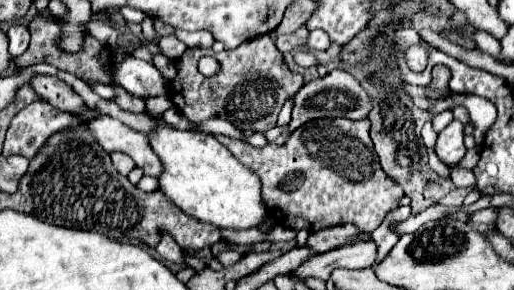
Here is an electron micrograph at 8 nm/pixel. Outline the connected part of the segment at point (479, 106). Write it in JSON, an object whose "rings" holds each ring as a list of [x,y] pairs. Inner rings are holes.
{"rings":[[[453,93],[449,97],[445,97],[443,101],[435,103],[433,107],[429,107],[433,113],[445,111],[453,105],[463,105],[465,109],[469,109],[471,115],[471,123],[475,125],[475,141],[477,147],[483,147],[483,139],[485,139],[485,131],[495,123],[497,119],[497,109],[495,105],[491,105],[487,99],[477,97],[477,95],[461,95],[461,93]]]}

